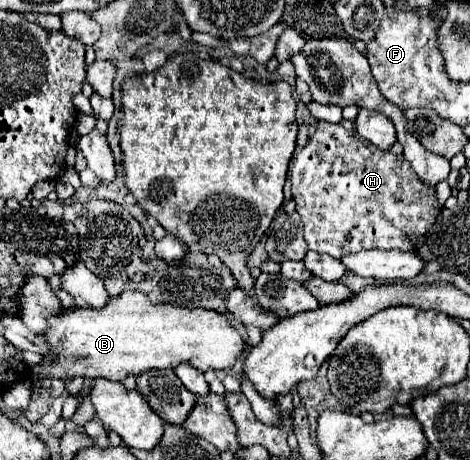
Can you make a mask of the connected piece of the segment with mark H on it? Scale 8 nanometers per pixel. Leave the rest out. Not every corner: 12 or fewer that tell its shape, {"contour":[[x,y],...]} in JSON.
{"contour":[[324,120],[290,180],[334,258],[412,250],[440,214],[404,156]]}

